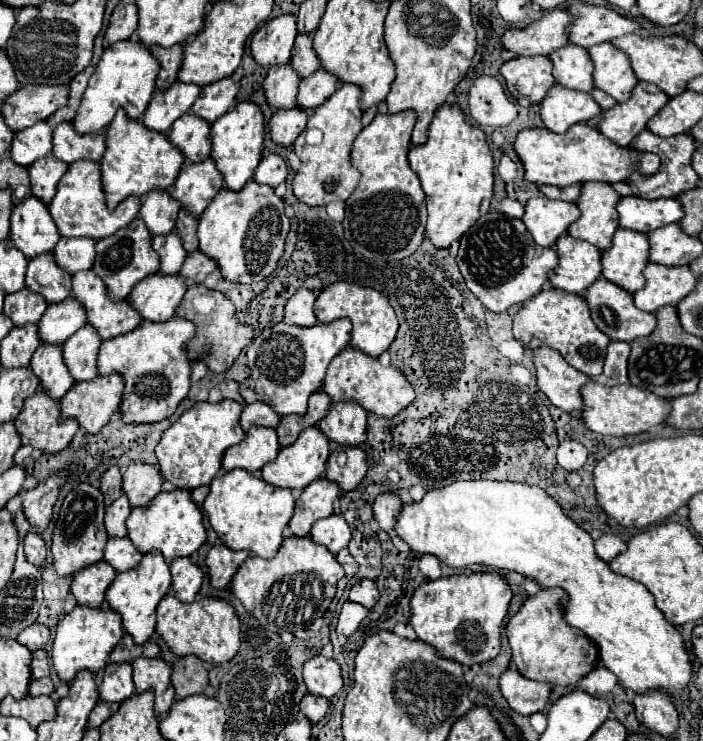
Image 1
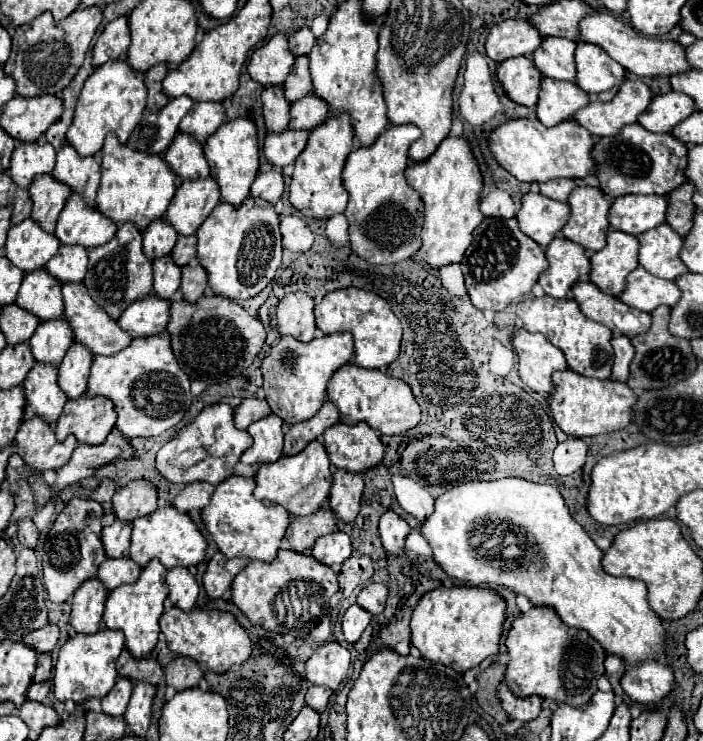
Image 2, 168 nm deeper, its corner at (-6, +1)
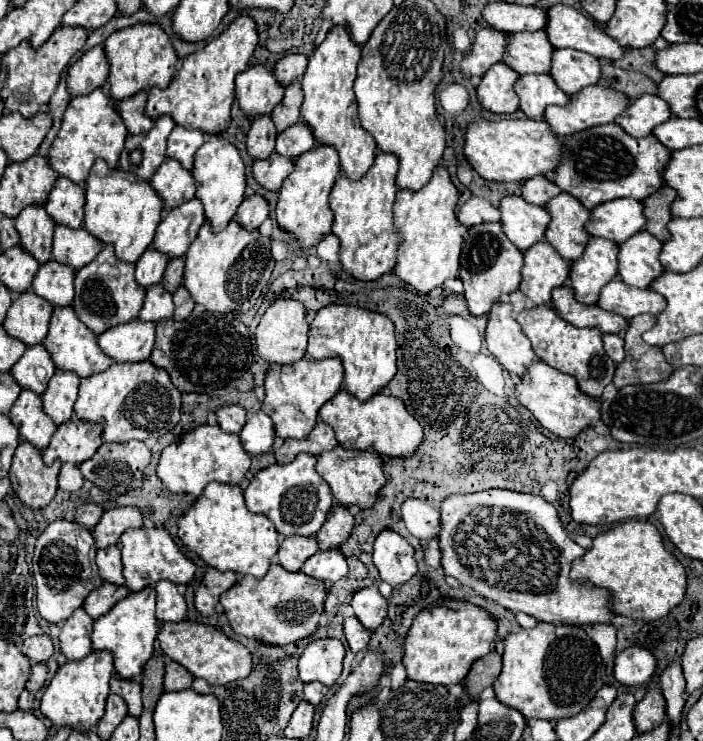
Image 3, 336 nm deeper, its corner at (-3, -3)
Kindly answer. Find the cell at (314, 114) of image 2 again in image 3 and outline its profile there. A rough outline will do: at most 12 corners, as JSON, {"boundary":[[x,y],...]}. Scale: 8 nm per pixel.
{"boundary":[[304,122],[290,126],[276,138],[276,152],[292,158],[316,146]]}

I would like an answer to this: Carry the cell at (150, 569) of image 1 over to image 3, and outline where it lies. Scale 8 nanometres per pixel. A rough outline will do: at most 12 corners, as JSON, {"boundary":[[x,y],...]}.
{"boundary":[[144,588],[94,620],[92,648],[122,680],[152,658],[156,592]]}

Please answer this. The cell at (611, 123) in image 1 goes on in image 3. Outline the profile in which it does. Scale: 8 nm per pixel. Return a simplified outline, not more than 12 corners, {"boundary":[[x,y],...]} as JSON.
{"boundary":[[602,84],[548,106],[556,136],[614,122],[628,96]]}

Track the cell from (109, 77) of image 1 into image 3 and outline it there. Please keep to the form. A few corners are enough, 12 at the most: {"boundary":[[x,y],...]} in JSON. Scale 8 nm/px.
{"boundary":[[102,88],[70,100],[48,162],[84,184],[128,132]]}

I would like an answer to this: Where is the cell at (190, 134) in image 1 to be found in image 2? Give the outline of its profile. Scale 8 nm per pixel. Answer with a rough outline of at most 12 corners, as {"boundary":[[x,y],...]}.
{"boundary":[[177,132],[163,154],[181,178],[209,176],[203,144]]}

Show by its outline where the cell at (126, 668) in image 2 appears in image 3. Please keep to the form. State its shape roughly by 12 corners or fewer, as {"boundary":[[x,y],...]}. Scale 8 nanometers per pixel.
{"boundary":[[112,676],[110,690],[124,698],[130,716],[142,712],[138,680]]}

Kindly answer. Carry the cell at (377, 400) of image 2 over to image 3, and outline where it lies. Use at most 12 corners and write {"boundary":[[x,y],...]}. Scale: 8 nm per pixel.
{"boundary":[[340,390],[320,420],[342,448],[410,458],[422,426],[400,398]]}

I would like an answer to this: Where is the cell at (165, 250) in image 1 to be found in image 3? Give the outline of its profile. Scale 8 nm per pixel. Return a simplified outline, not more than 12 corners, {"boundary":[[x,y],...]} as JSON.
{"boundary":[[156,284],[146,290],[138,318],[158,322],[172,318],[172,296]]}

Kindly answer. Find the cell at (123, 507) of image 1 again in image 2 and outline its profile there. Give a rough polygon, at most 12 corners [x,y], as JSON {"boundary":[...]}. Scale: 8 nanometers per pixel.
{"boundary":[[119,518],[105,526],[101,540],[109,558],[129,550],[131,524]]}

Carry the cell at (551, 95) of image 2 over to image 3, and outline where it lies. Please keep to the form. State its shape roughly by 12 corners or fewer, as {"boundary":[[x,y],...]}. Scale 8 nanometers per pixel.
{"boundary":[[548,74],[520,76],[520,110],[540,120],[546,106],[568,104]]}

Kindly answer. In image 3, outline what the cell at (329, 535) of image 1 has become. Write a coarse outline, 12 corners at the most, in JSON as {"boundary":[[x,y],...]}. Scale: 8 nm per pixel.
{"boundary":[[340,550],[316,552],[300,572],[336,582],[348,574]]}

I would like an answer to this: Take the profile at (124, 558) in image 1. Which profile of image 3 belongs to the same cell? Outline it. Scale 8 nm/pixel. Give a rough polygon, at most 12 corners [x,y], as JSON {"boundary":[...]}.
{"boundary":[[104,582],[82,608],[92,620],[104,616],[120,598],[126,586]]}

